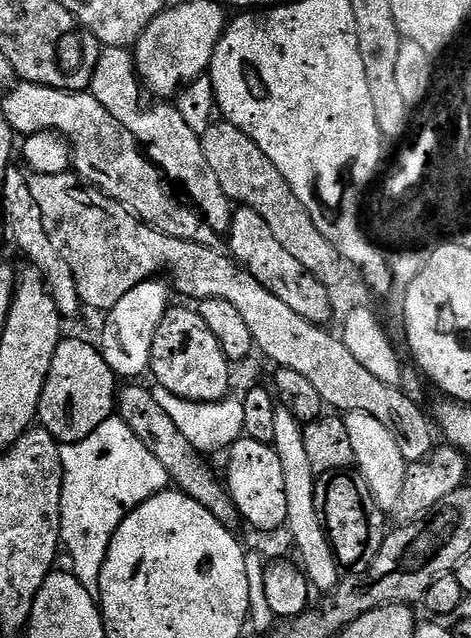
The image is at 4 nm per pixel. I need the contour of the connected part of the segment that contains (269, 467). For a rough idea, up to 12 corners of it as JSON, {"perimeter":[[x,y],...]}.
{"perimeter":[[243,436],[226,488],[256,529],[283,530],[286,482],[275,448]]}

